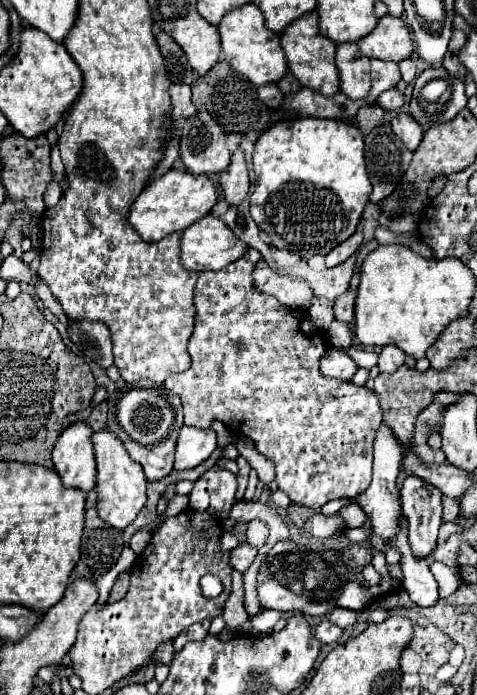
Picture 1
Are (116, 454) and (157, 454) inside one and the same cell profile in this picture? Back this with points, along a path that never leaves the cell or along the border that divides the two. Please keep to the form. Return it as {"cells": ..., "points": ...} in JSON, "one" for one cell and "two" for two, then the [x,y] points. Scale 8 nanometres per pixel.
{"cells":"two","points":[[107,428],[108,431],[116,434],[117,438],[121,439],[121,442],[124,442],[124,447],[130,454],[130,457],[143,467],[147,482]]}

